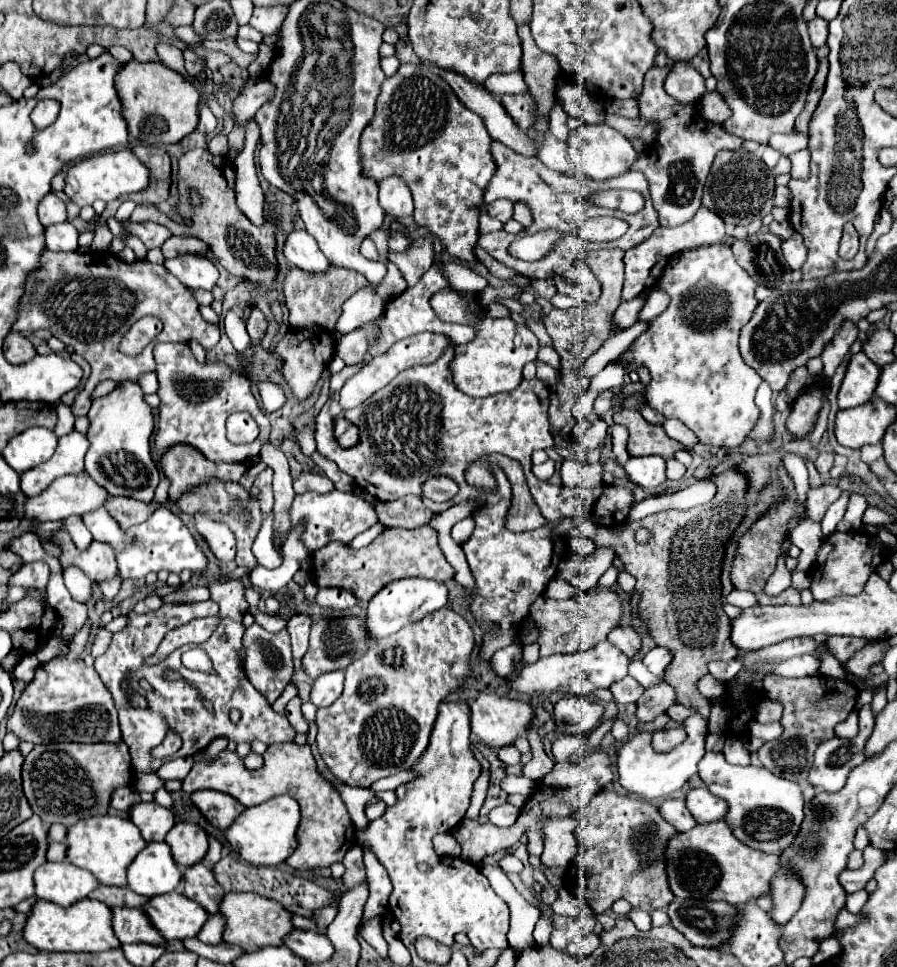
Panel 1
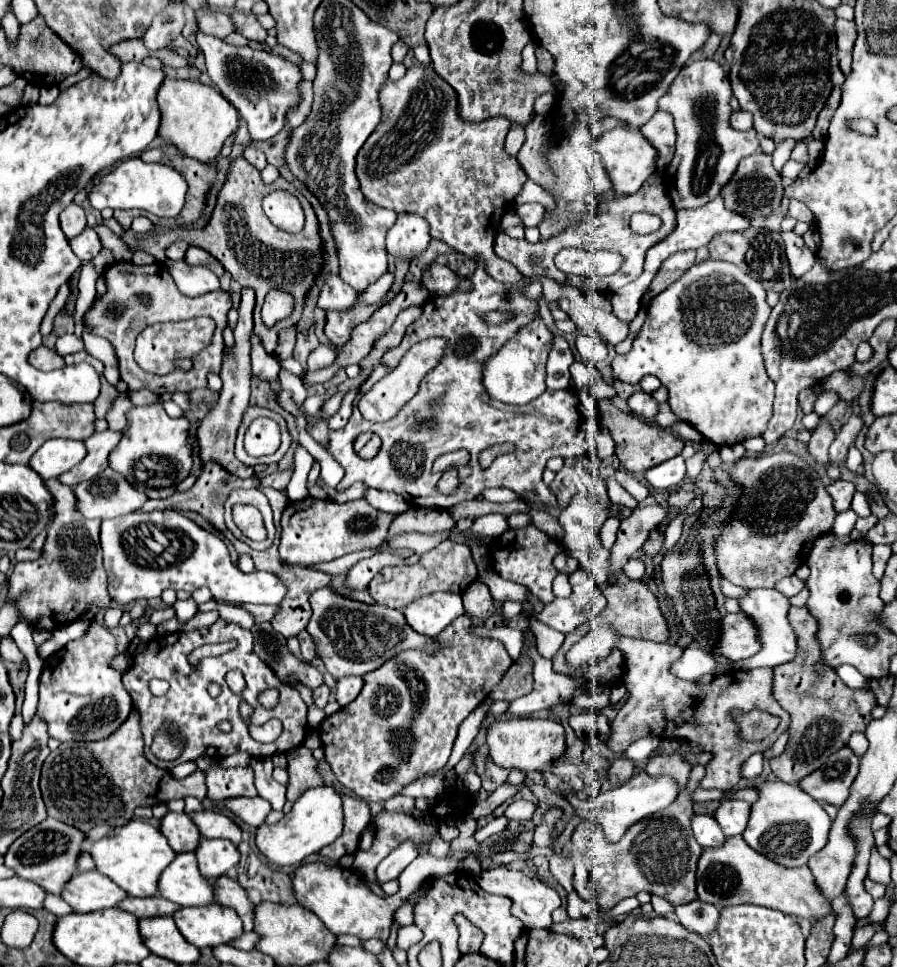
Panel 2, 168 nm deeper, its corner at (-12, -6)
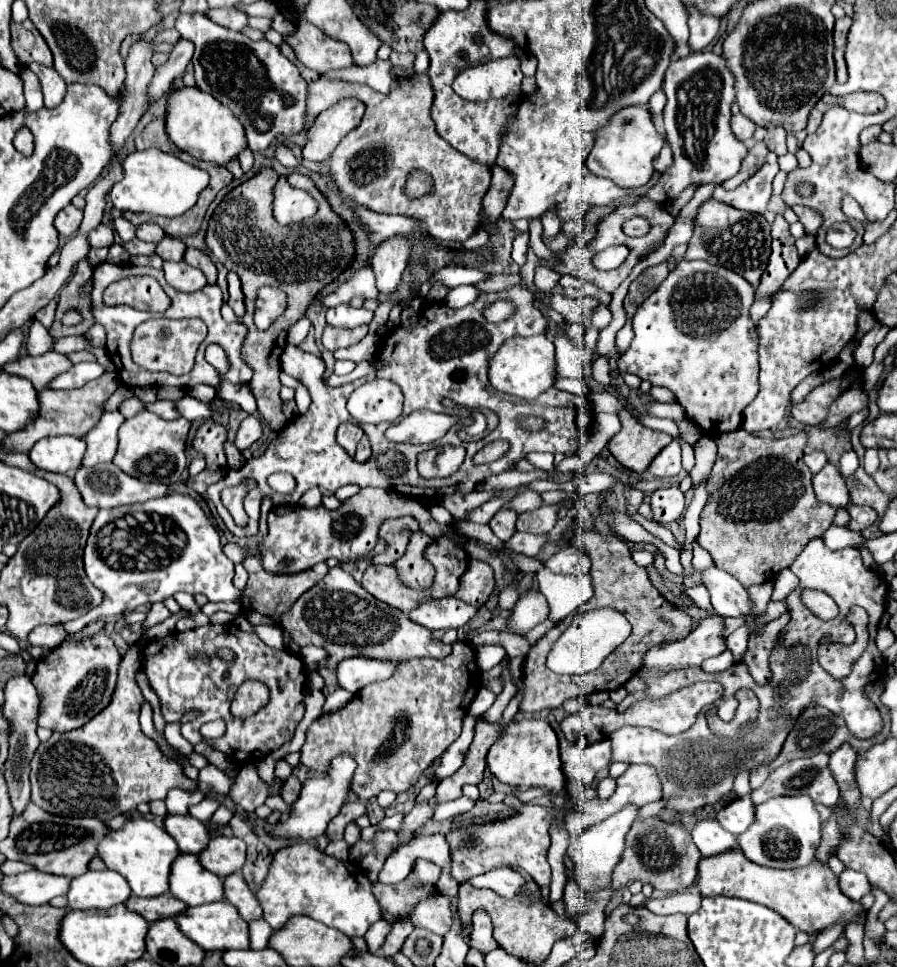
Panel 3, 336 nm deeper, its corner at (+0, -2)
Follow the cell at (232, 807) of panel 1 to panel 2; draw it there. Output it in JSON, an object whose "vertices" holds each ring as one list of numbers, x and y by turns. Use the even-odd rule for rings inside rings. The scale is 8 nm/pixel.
{"vertices":[[262,797,226,799,224,807,228,811,232,811,236,817,240,817,250,827,260,827,264,823,264,819,268,817,268,813,272,811,272,805,266,799,262,799]]}

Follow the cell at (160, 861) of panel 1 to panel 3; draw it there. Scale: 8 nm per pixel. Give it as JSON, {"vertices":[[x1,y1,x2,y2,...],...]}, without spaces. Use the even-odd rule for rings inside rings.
{"vertices":[[180,855,172,865,170,893,186,905,204,905,224,899,224,881,206,871,196,855]]}

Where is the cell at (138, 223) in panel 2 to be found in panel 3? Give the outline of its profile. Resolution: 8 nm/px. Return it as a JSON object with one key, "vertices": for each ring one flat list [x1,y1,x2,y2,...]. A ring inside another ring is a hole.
{"vertices":[[144,223,144,225,138,227,138,237,140,237,142,241,160,243,160,241,166,237,166,233,164,233,158,225,154,225,154,223]]}

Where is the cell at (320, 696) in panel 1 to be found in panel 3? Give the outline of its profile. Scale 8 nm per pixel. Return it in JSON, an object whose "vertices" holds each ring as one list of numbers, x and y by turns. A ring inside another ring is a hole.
{"vertices":[[346,657,338,661,336,673,338,683,342,689,350,693,360,691,364,685,374,681,384,681,394,675,400,661,382,661,382,659,368,659,368,657]]}

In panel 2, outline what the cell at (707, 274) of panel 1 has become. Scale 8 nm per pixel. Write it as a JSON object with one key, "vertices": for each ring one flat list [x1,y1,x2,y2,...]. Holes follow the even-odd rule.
{"vertices":[[706,259,702,263,694,263,676,283,652,297,648,319,644,321,632,351,614,357,612,377,624,383,637,384,642,379,642,373,656,375,670,393,668,403,672,413,680,421,690,423,718,447,760,437,768,427,774,403,774,385,764,373,760,353,760,333,768,321,768,315,770,305,766,303,766,289,762,283,748,277,728,261]]}

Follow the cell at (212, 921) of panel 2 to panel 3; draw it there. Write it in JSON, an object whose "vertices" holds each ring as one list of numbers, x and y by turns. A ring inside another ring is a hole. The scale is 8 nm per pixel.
{"vertices":[[226,899,218,903,198,905,192,909,186,909,186,913,180,913,174,917,180,931,190,937,196,945,200,945,206,951,228,951,228,949,248,949,250,937,248,937,248,923,240,917,238,909,228,903]]}

